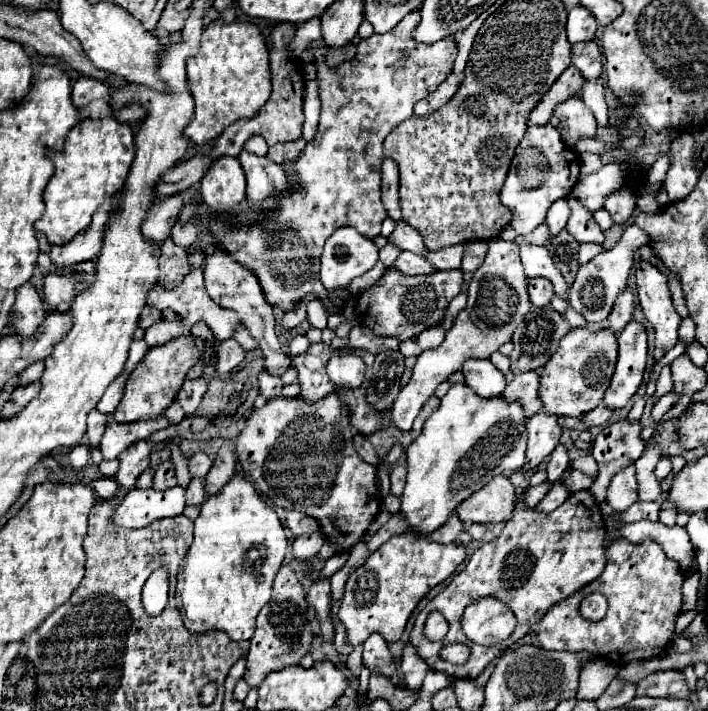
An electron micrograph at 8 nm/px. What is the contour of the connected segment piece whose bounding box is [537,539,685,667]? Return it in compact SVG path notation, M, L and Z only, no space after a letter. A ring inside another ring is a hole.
M617 539L607 547L607 565L603 573L577 591L567 601L551 607L537 625L539 645L547 651L591 651L615 667L631 661L663 655L675 637L675 619L681 613L683 571L671 561L659 543L641 541L637 545ZM601 593L607 597L609 609L603 621L593 623L581 617L579 605L585 595Z

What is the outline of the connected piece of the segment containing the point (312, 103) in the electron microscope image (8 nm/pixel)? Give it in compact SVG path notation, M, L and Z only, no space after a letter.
M309 81L305 85L305 101L303 101L303 113L305 113L305 123L303 123L303 137L311 141L317 133L319 125L319 87L317 81Z

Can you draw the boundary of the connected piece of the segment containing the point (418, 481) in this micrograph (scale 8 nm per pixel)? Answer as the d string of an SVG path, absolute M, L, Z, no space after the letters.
M451 385L439 407L423 423L421 435L405 449L407 483L399 515L407 521L407 529L419 535L433 533L445 525L461 501L495 475L517 471L525 463L525 421L519 403L507 403L503 397L481 399L467 385Z

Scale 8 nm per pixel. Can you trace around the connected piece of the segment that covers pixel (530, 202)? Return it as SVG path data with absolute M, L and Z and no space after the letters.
M549 123L527 127L517 155L521 157L521 171L517 173L517 167L509 171L499 197L501 203L513 211L511 227L515 229L515 233L527 235L545 221L551 203L567 197L575 187L575 181L579 179L579 157L561 141L559 131Z

